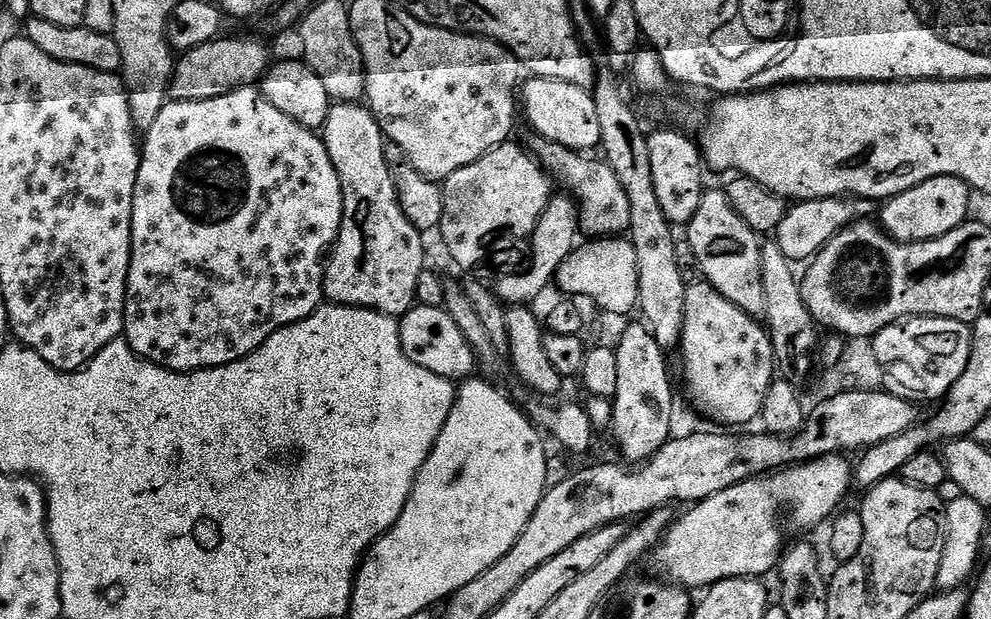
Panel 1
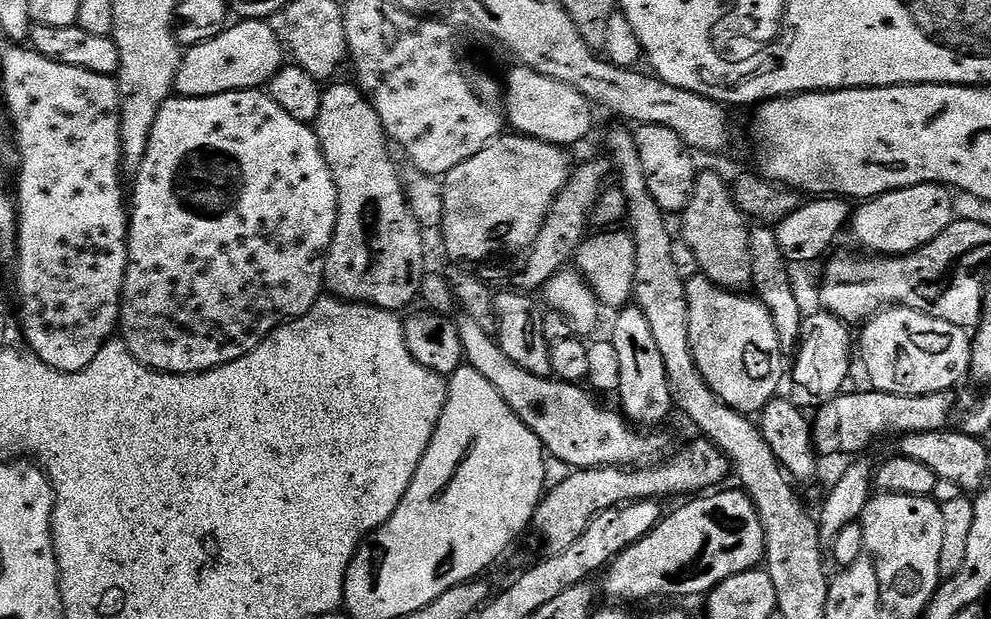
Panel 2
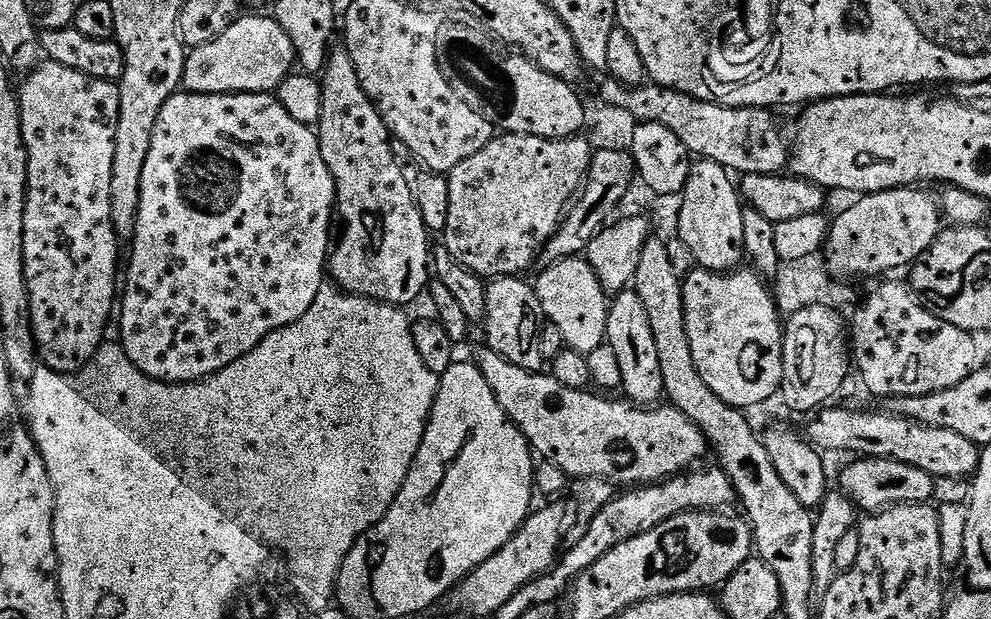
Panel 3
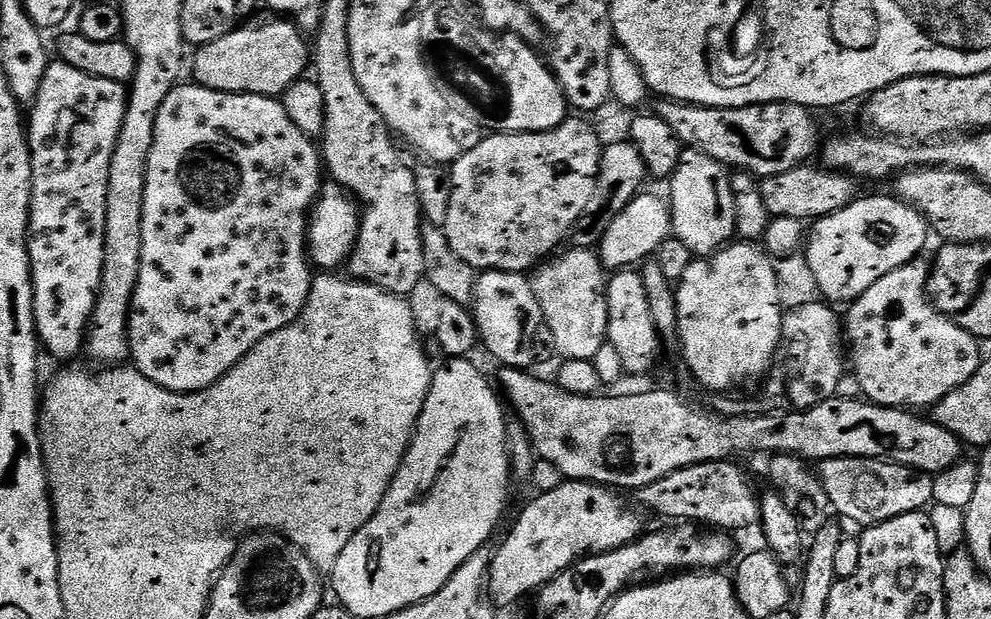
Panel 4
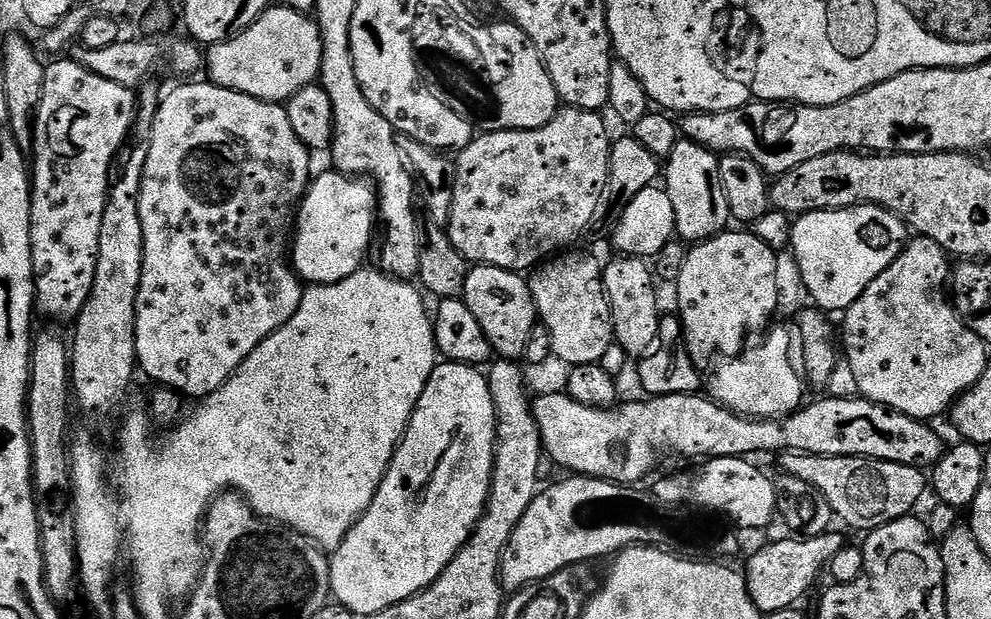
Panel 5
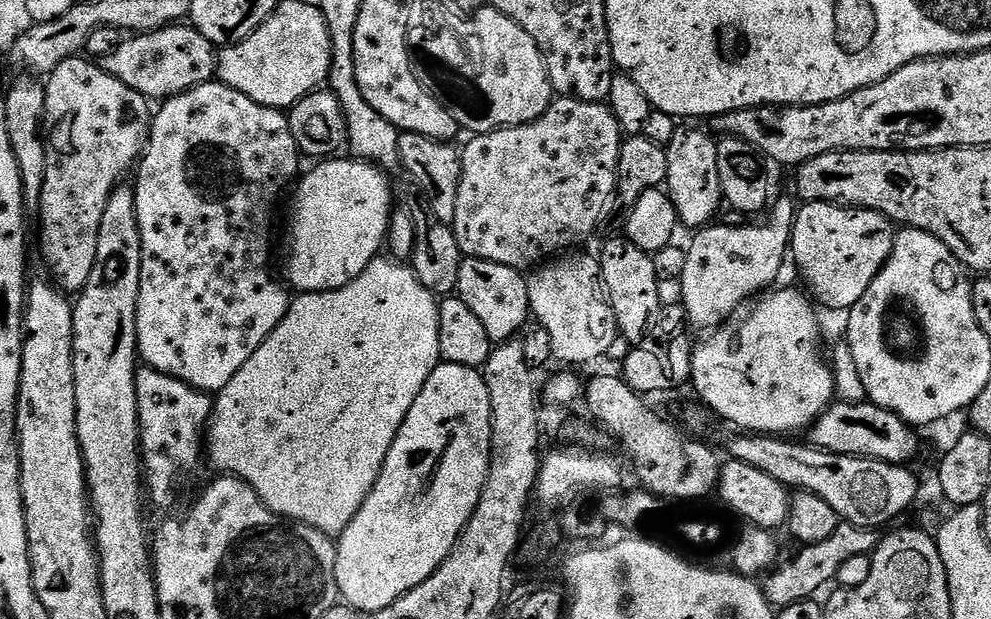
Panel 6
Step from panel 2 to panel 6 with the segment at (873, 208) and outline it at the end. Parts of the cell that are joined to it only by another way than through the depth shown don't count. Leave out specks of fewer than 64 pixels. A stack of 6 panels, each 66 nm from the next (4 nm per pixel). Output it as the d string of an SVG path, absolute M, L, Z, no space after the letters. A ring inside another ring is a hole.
M804 202L792 222L790 253L797 262L799 279L812 287L817 305L852 309L890 258L897 231L897 225L881 212Z

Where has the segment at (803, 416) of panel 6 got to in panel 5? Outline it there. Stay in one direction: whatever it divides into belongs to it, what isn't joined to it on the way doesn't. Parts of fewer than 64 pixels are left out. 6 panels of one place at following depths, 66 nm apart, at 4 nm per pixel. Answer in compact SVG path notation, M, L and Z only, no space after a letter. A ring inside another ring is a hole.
M773 327L763 337L765 340L761 348L745 347L742 354L725 359L720 362L724 364L717 363L711 369L711 371L713 370L712 377L709 380L707 377L706 388L708 386L707 391L710 393L711 399L715 400L717 404L723 404L725 408L738 413L739 416L775 420L781 416L792 415L805 403L805 377L798 371L796 364L796 368L792 365L793 333L791 336L786 329L775 328Z

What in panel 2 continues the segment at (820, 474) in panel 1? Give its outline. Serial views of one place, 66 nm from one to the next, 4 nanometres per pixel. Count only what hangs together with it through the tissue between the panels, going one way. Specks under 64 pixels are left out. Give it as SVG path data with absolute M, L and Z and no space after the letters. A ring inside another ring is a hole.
M716 490L681 503L684 505L669 516L667 513L656 528L650 530L650 534L643 536L634 546L618 553L602 576L604 592L612 599L609 601L652 600L655 596L703 597L726 578L757 567L764 559L764 531L756 508L751 498L742 490L720 491L724 490Z

